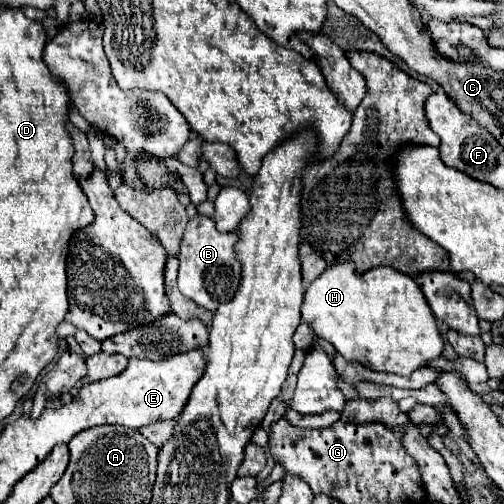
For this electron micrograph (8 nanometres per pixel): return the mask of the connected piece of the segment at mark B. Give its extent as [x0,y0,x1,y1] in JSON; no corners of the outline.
[179,216,241,312]

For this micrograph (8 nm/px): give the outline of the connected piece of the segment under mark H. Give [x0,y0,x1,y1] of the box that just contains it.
[301,262,443,376]

